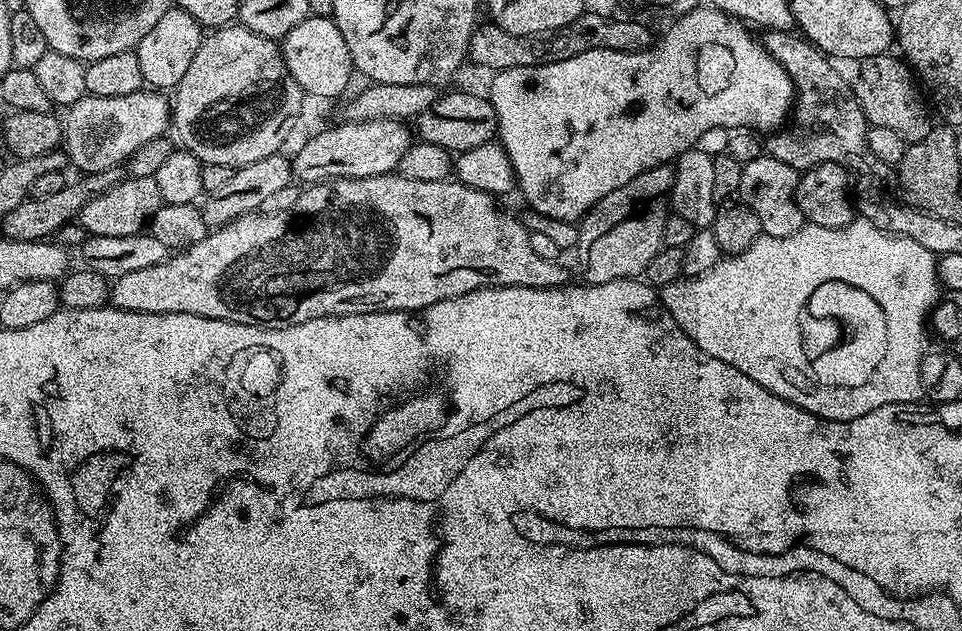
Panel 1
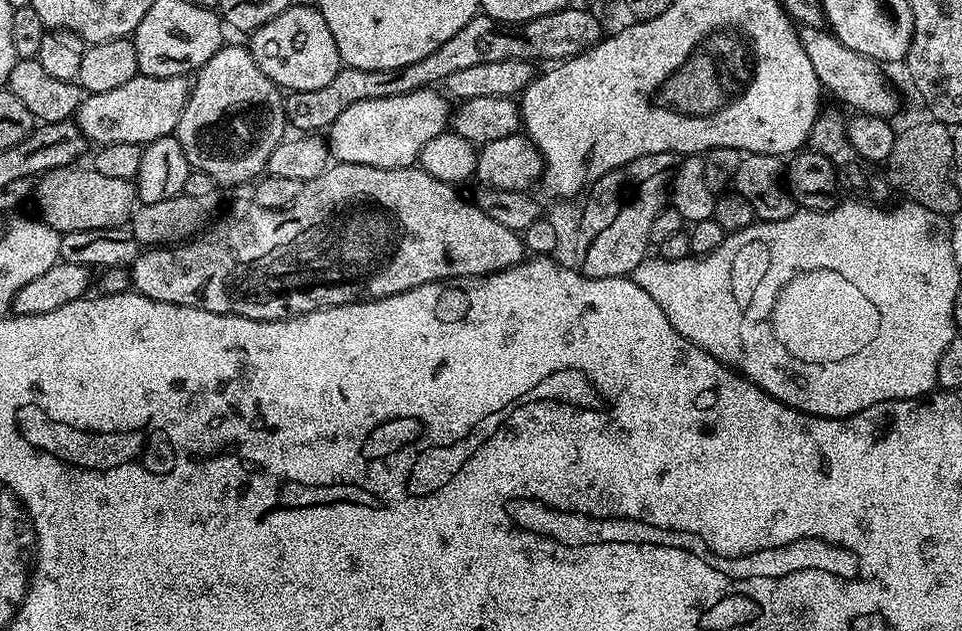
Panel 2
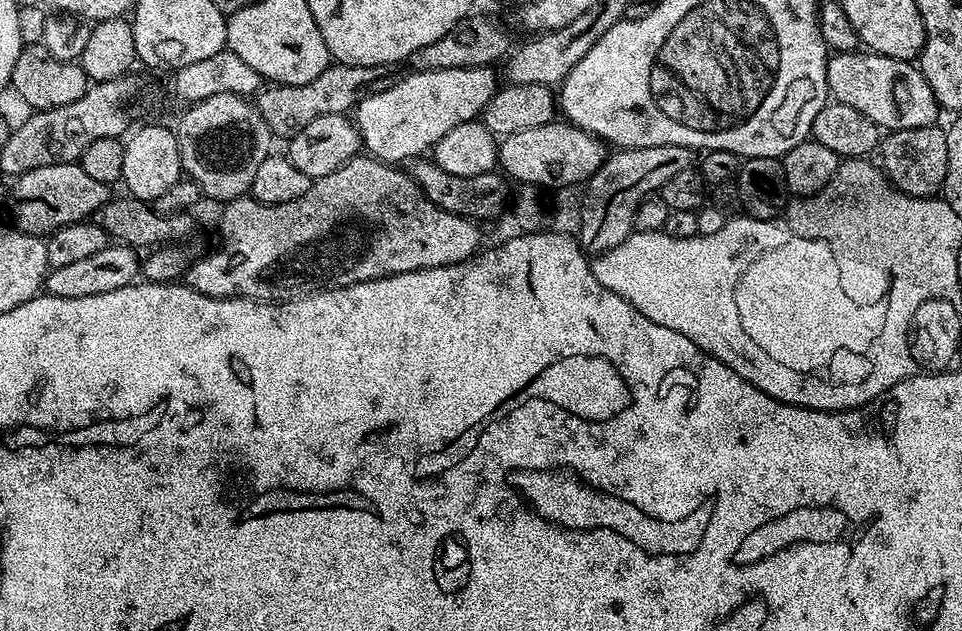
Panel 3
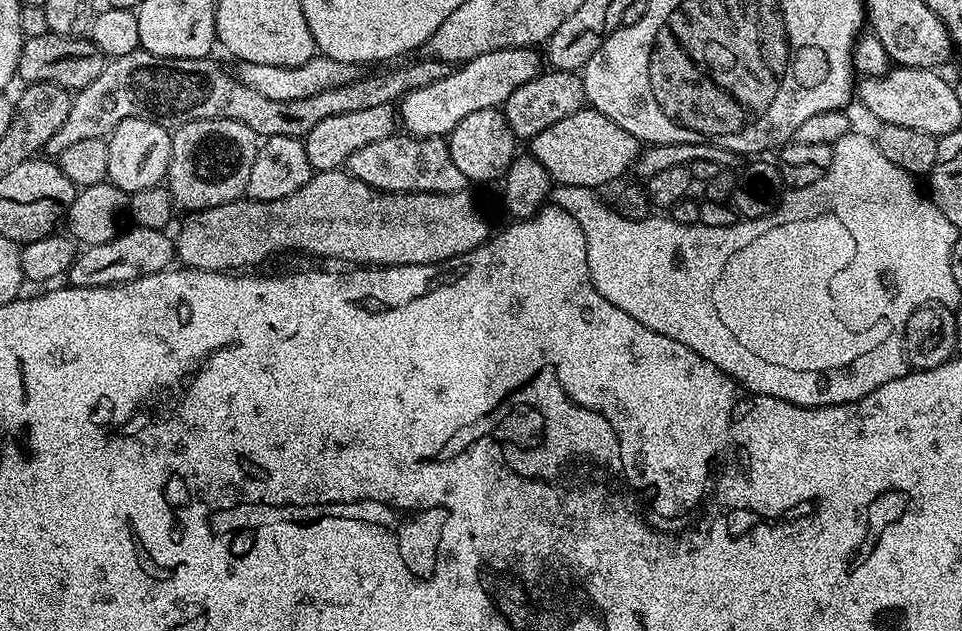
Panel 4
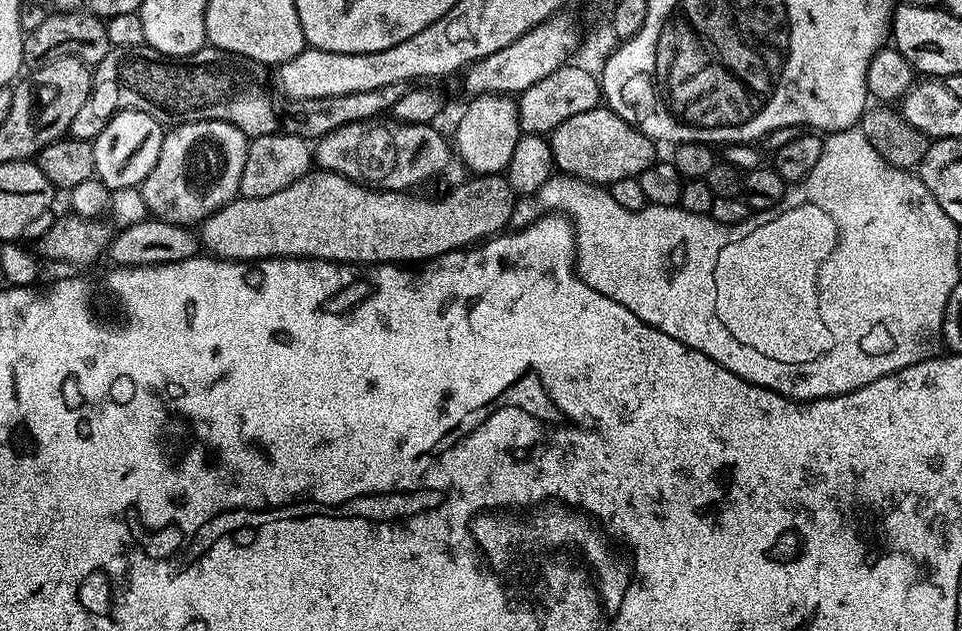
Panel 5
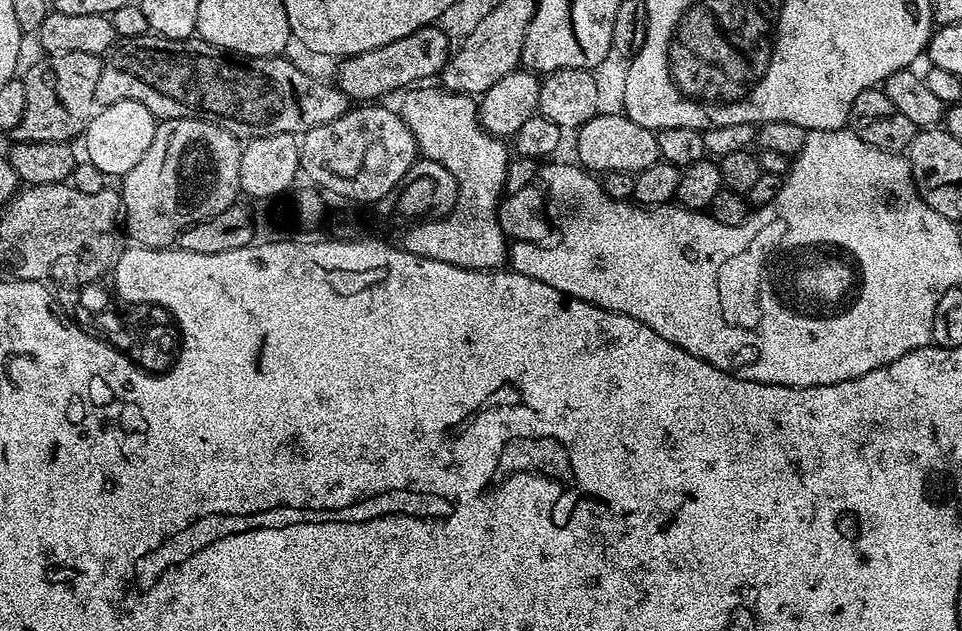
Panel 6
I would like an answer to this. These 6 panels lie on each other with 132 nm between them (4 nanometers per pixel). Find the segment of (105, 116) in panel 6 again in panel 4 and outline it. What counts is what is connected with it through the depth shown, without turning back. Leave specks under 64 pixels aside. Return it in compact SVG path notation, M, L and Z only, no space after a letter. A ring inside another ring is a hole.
M144 116L118 122L108 142L108 180L129 194L157 187L167 177L172 153L172 132Z

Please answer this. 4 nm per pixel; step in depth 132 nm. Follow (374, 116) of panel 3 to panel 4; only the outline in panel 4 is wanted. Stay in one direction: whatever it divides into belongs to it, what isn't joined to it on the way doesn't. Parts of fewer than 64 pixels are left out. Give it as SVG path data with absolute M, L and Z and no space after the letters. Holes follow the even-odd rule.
M535 47L507 48L494 50L486 54L478 54L473 60L465 60L463 64L453 67L446 78L438 78L438 82L430 82L430 86L422 86L418 90L410 90L398 101L398 120L403 131L409 136L447 137L466 114L474 114L474 110L500 108L530 78L540 75L542 56Z

